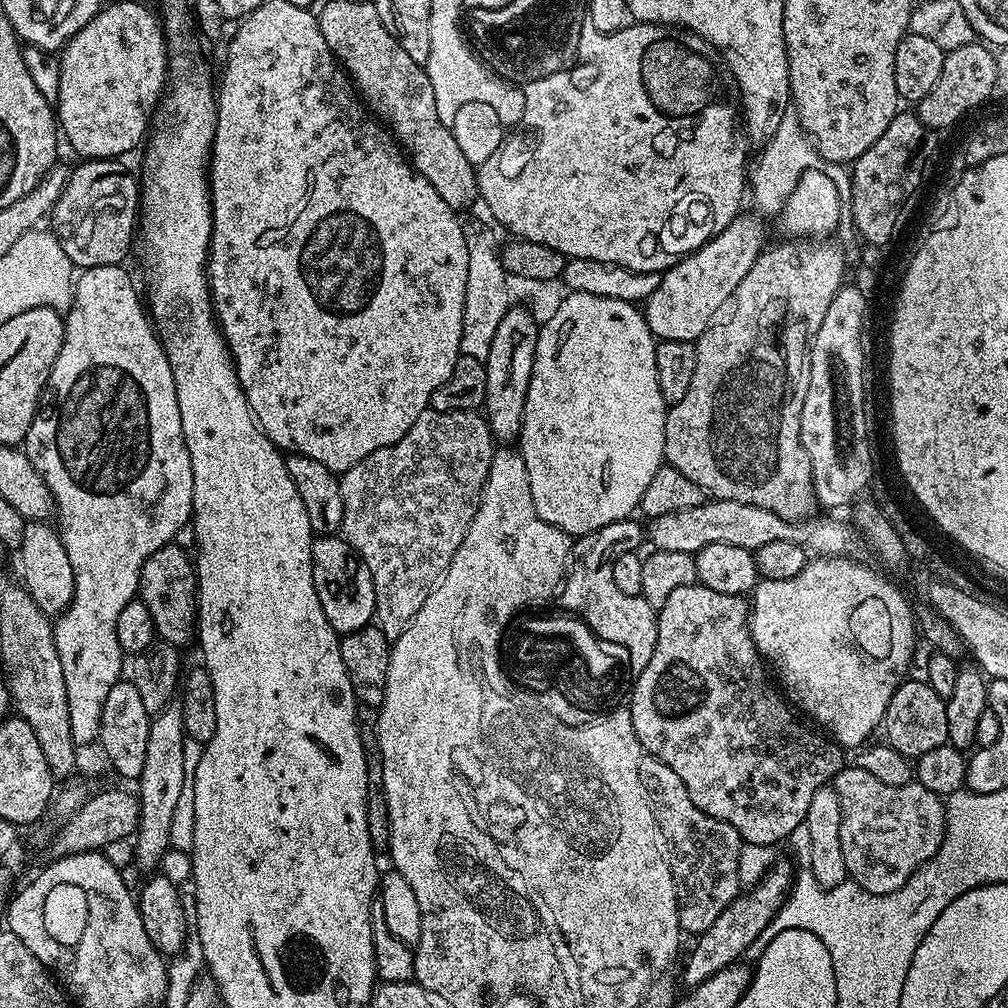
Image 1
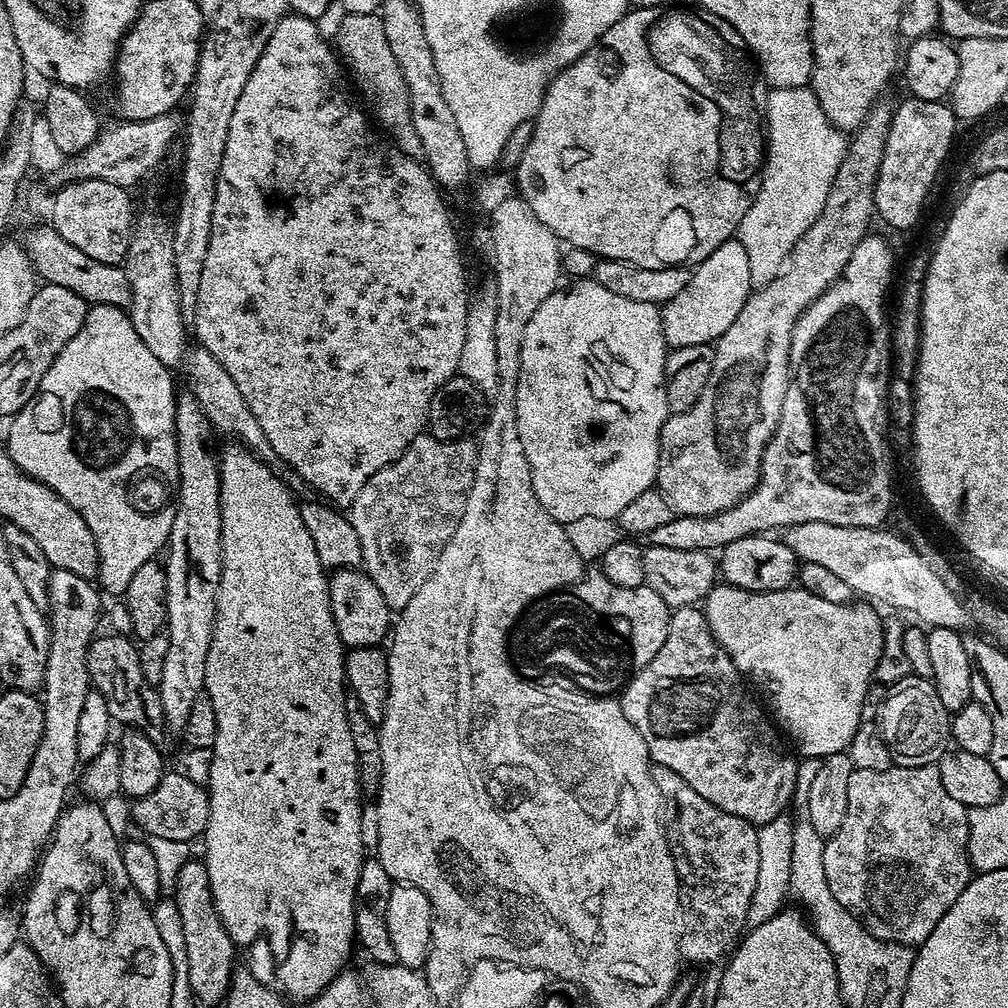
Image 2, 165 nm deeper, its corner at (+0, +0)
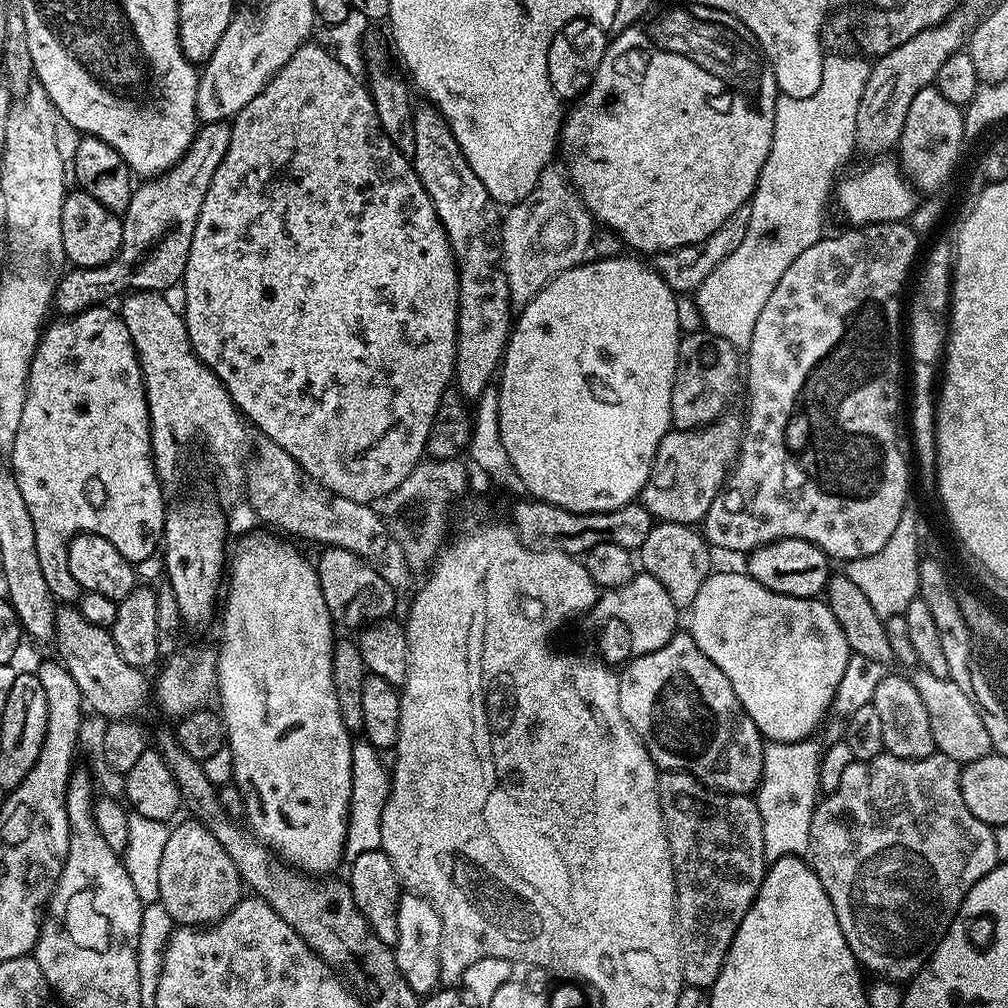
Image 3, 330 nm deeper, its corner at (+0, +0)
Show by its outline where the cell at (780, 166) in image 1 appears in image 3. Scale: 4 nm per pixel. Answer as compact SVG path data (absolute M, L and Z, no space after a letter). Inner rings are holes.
M856 54L825 55L824 65L828 68L828 72L822 70L822 83L824 83L824 88L818 86L818 91L815 92L815 94L810 94L810 98L790 98L789 96L777 95L776 109L774 110L772 145L770 146L770 154L766 158L766 162L760 171L756 189L752 192L752 199L750 201L750 226L746 226L746 238L742 238L742 246L738 246L738 250L734 250L734 254L730 254L730 258L723 260L723 262L703 280L694 293L696 306L704 322L703 327L707 329L707 331L716 334L718 338L725 338L738 350L747 349L749 342L752 341L754 322L758 322L758 314L762 314L762 306L766 306L770 294L774 294L774 286L778 286L778 278L782 278L782 274L786 274L790 262L794 262L794 258L798 258L798 254L802 254L802 250L810 250L810 246L814 246L825 235L824 207L830 204L830 201L833 199L834 185L838 180L836 171L857 151L856 133L852 130L852 124L857 125L858 105L856 105L856 100L859 100L859 102L862 101L863 90L860 88L860 80L867 80L864 76L864 65L869 61L861 58L859 55L856 55L857 57L852 55Z

